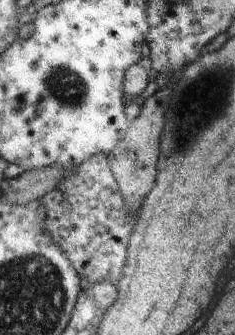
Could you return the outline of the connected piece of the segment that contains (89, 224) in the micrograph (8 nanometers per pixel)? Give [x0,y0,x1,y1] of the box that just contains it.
[41,154,139,284]

